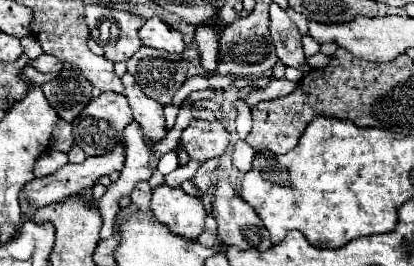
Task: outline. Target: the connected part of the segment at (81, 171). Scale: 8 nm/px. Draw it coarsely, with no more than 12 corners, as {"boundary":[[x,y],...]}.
{"boundary":[[124,143],[24,185],[36,207],[64,201],[122,171]]}

